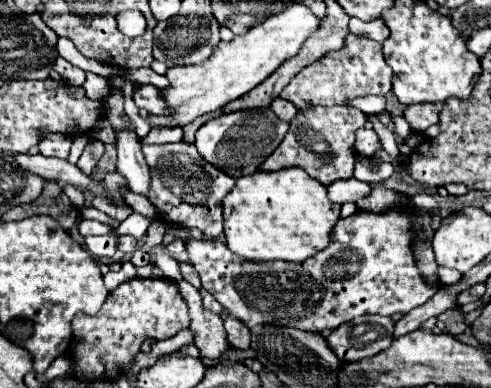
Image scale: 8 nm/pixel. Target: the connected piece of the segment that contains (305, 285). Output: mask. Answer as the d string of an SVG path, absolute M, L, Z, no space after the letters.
M358 210L348 218L340 218L336 228L332 228L330 244L304 262L244 260L230 252L218 238L188 238L186 250L200 274L204 290L244 326L276 324L322 332L364 314L406 314L438 292L438 286L426 282L418 272L412 240L414 234L406 212L390 210L386 214L370 214Z

